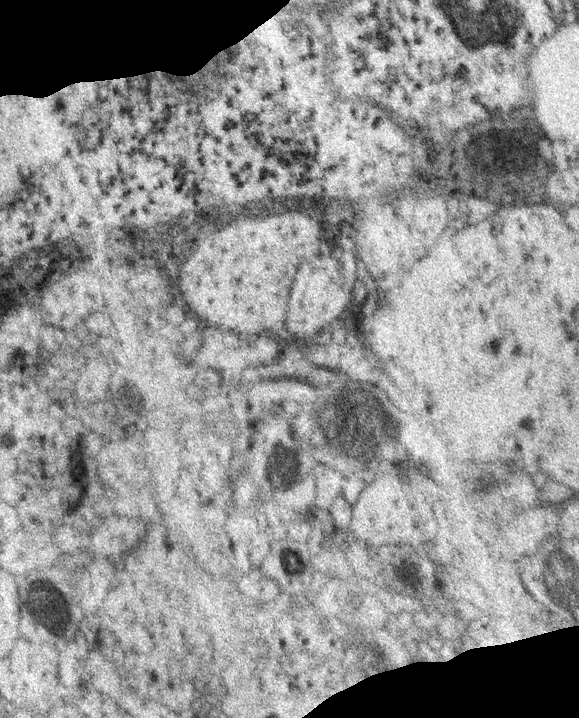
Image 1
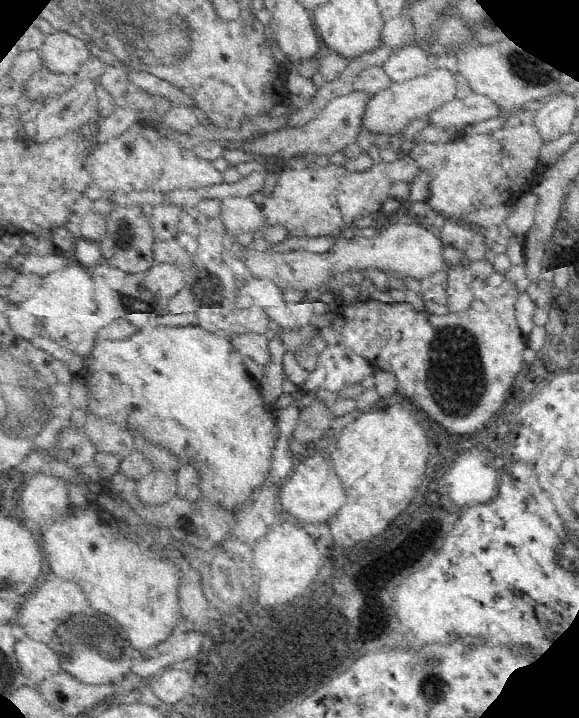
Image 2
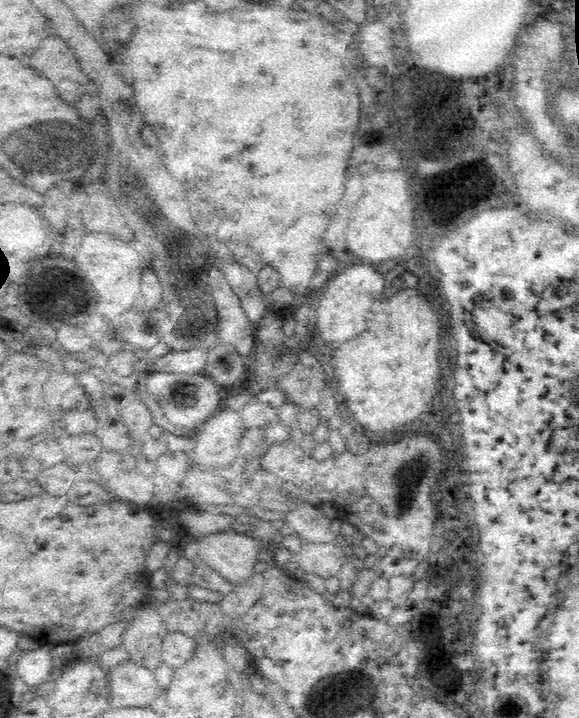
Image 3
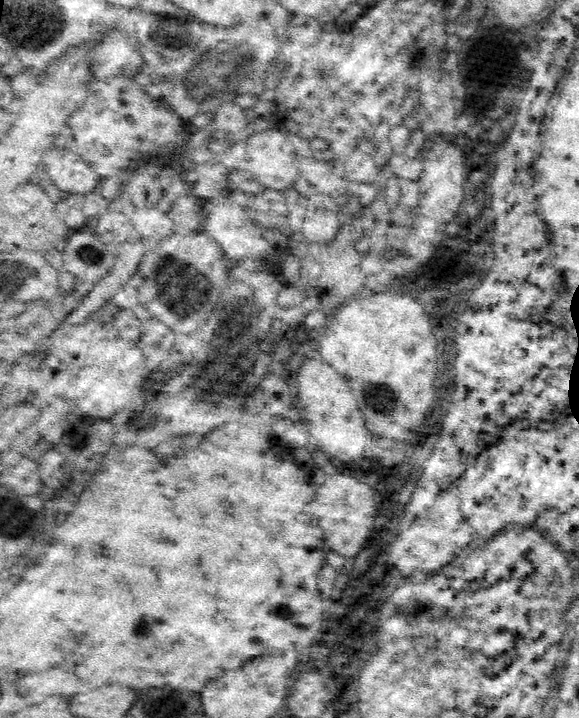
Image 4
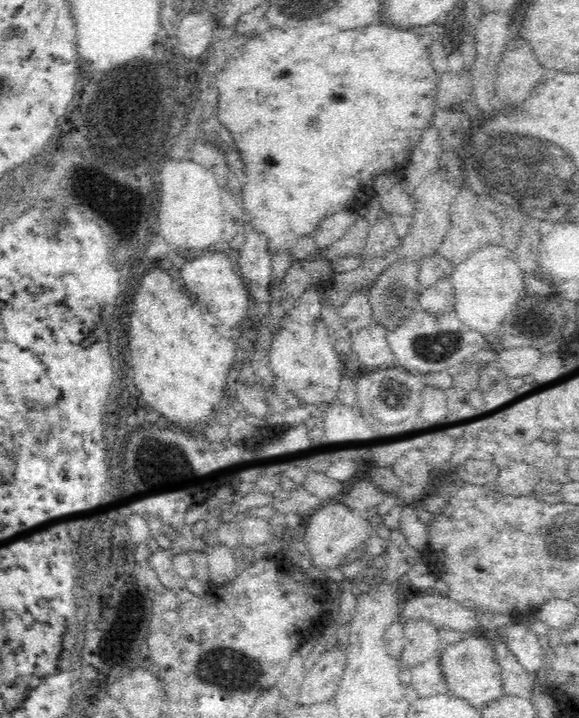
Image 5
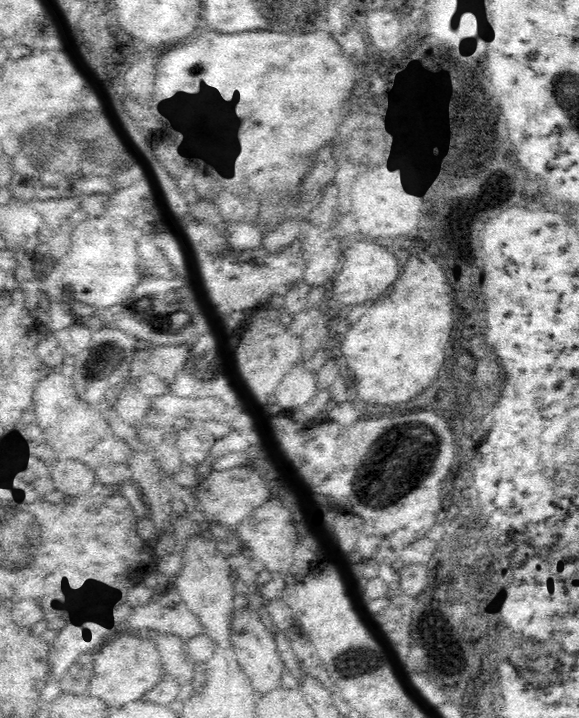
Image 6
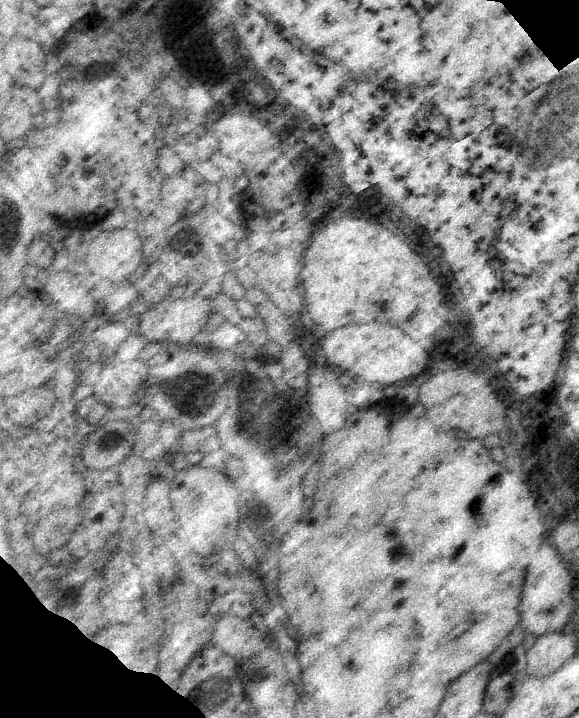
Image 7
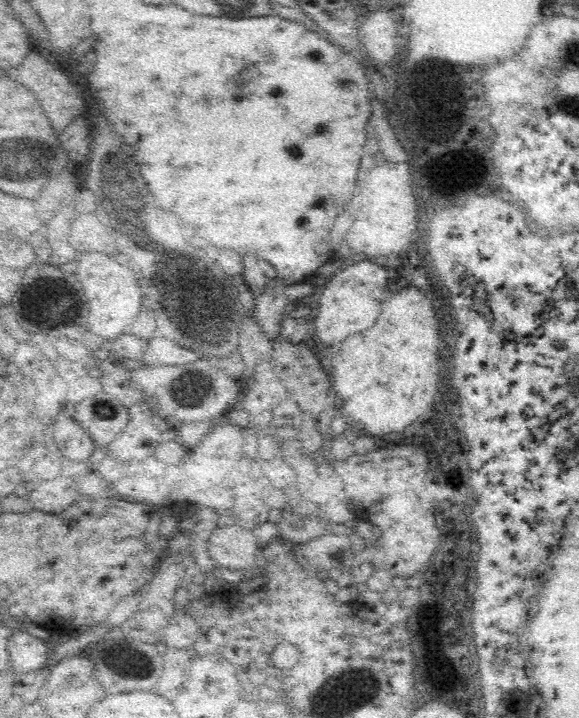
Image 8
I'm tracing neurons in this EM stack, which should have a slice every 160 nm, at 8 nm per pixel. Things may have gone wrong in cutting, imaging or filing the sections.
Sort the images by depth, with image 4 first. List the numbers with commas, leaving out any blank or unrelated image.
4, 7, 1, 8, 3, 5, 6, 2

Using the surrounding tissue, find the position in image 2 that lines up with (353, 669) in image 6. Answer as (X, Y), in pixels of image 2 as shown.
(514, 141)

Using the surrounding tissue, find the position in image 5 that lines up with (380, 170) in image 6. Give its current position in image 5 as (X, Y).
(194, 172)

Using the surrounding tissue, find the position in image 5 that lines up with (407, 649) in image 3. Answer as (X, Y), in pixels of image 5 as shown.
(161, 629)

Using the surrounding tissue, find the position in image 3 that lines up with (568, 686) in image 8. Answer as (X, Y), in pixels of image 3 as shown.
(561, 697)

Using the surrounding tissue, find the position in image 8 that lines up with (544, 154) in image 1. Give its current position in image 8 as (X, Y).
(416, 58)

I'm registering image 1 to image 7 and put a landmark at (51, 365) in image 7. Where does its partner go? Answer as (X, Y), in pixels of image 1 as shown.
(200, 592)

